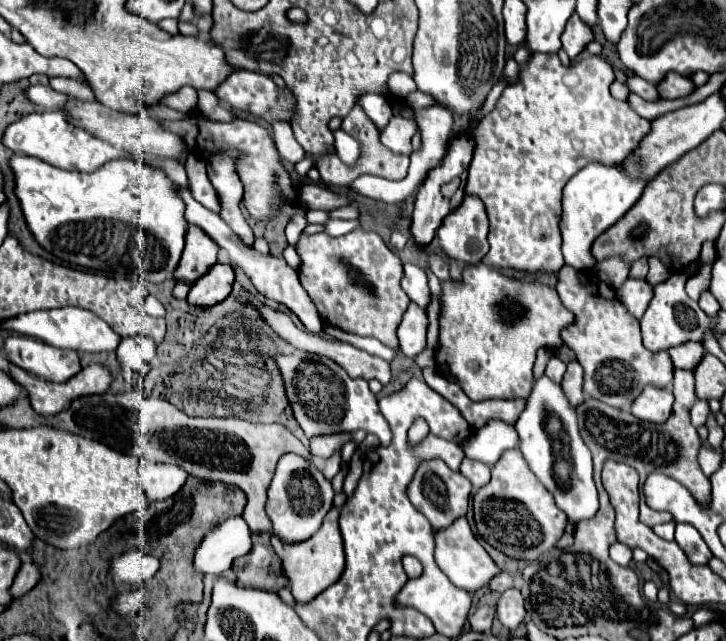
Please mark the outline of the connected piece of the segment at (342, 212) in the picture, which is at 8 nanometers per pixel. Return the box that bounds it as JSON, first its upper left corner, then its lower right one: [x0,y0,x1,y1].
[330,205,360,219]

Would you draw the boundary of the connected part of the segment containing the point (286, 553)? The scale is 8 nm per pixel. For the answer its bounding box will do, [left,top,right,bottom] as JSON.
[272,507,344,601]

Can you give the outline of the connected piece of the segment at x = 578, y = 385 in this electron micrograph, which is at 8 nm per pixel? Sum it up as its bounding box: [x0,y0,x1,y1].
[562,361,584,407]

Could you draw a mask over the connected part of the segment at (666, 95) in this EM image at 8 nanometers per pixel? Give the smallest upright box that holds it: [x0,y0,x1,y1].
[656,73,694,99]

